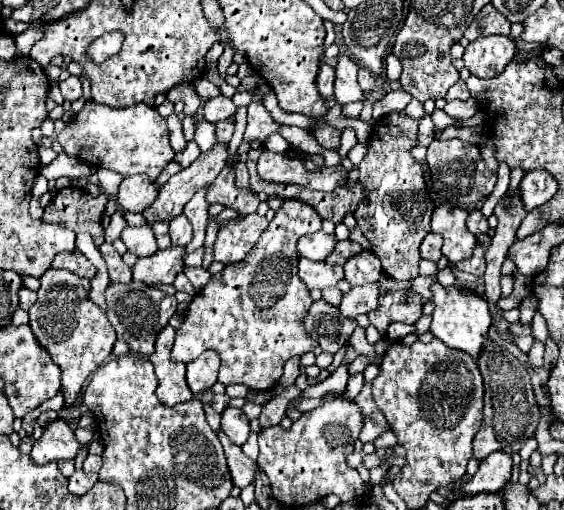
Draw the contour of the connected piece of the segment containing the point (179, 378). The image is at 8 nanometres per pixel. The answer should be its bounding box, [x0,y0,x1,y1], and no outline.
[150,324,192,406]

